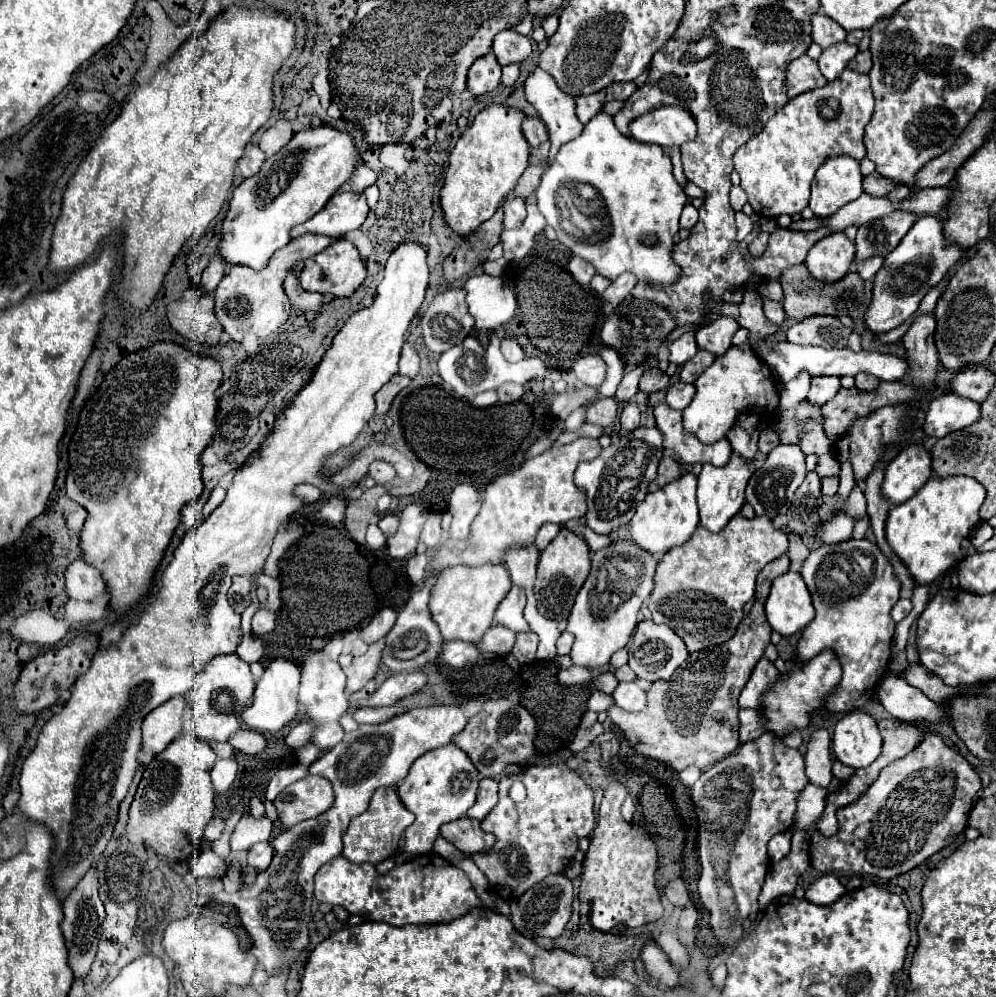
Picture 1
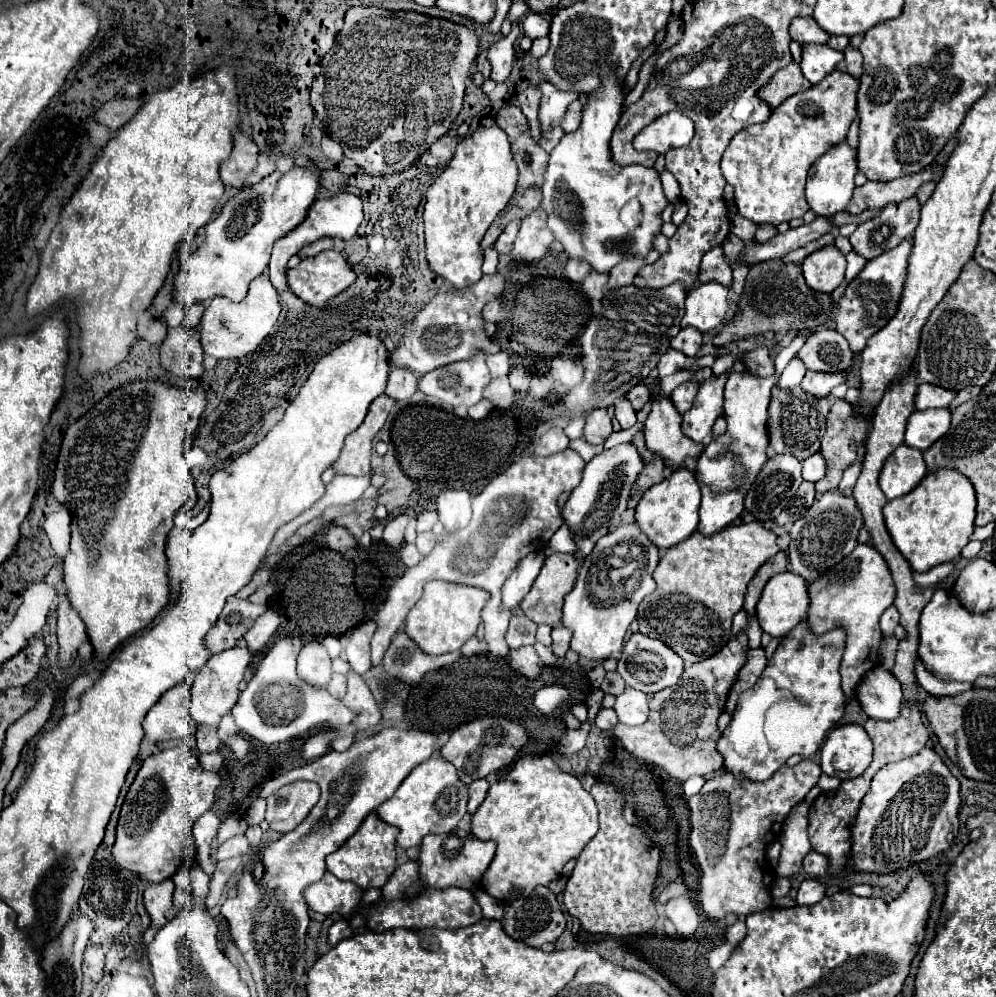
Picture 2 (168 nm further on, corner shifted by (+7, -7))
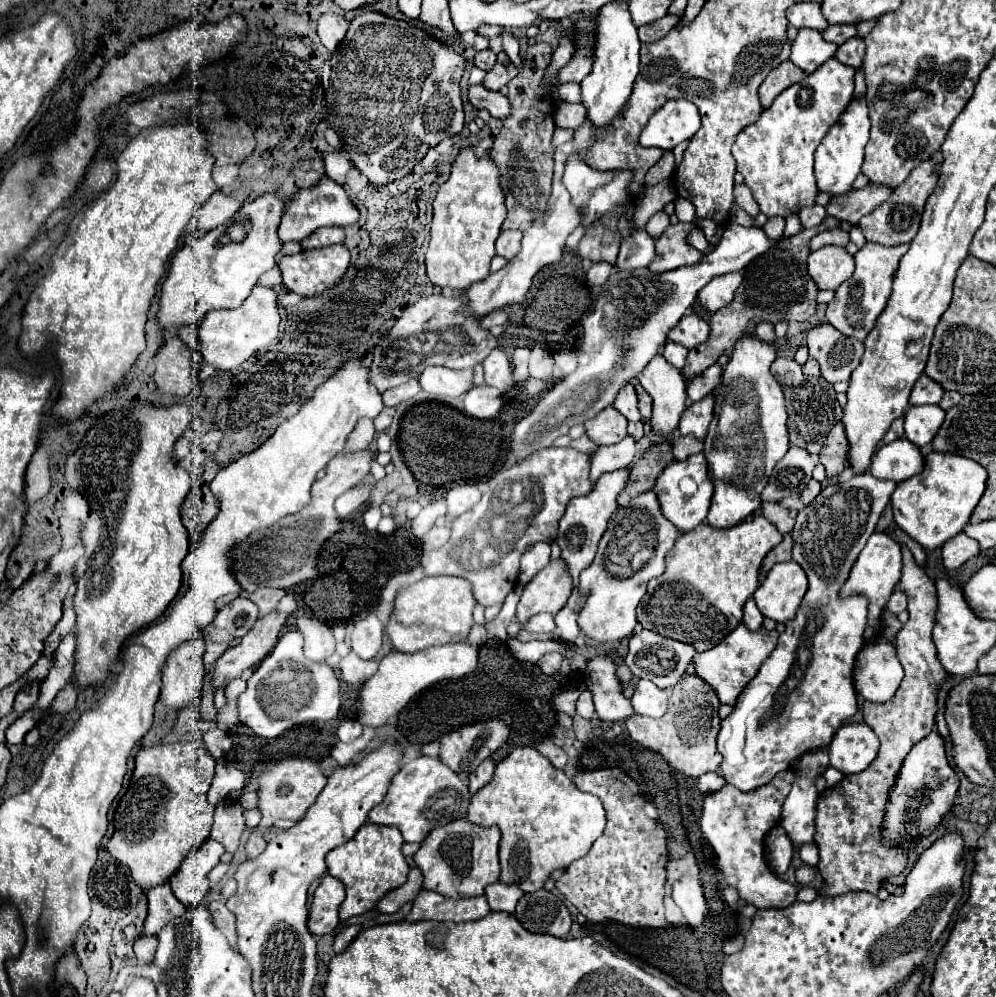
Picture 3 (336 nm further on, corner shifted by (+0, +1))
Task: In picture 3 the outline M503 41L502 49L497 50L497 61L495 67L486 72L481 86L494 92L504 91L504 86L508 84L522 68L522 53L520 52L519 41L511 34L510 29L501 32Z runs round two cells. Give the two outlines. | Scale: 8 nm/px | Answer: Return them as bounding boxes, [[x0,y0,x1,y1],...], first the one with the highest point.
[[501,29,522,69],[481,50,519,92]]

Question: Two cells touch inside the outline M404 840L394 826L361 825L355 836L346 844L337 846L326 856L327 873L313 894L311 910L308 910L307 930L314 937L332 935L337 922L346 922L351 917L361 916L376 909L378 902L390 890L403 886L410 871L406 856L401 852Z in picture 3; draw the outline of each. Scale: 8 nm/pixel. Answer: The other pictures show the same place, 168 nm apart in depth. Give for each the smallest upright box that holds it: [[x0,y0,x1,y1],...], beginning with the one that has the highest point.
[[327,821,410,922],[307,873,345,937]]

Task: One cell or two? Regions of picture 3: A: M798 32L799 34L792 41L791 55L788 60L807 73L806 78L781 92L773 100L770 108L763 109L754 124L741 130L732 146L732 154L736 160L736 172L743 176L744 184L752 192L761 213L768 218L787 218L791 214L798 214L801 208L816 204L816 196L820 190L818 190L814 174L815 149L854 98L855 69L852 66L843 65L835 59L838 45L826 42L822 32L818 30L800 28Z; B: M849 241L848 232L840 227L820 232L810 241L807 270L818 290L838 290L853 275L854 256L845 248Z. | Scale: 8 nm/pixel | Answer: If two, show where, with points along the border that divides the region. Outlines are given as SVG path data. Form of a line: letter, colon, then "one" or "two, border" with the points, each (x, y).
A: two, border (834, 57), (827, 59), (811, 73), (807, 74)
B: two, border (844, 247), (828, 244), (811, 251)

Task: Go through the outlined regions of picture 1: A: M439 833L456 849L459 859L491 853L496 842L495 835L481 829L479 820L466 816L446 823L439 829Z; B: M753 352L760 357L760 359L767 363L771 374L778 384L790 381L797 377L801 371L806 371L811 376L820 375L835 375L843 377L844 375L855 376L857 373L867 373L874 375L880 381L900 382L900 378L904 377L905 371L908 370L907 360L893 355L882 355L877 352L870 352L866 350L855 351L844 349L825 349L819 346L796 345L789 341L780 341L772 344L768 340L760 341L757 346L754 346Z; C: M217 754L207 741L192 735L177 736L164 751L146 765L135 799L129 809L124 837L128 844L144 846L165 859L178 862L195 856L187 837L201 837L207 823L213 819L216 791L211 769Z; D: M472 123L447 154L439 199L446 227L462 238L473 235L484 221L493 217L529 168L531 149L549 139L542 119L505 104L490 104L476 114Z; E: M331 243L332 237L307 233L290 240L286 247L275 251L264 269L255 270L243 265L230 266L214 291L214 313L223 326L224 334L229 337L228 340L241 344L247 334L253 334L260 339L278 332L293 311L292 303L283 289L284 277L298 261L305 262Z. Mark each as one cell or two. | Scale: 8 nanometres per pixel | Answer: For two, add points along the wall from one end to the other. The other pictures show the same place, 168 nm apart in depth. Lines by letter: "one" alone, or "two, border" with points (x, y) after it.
A: one
B: one
C: one
D: two, border (526, 115), (523, 118), (520, 129), (526, 143), (531, 148)
E: one

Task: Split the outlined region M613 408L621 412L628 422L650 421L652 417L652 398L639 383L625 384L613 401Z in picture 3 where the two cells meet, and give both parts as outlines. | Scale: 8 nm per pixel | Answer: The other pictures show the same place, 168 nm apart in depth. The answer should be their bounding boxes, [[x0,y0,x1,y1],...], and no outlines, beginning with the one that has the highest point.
[[613,382,642,422],[635,383,652,421]]

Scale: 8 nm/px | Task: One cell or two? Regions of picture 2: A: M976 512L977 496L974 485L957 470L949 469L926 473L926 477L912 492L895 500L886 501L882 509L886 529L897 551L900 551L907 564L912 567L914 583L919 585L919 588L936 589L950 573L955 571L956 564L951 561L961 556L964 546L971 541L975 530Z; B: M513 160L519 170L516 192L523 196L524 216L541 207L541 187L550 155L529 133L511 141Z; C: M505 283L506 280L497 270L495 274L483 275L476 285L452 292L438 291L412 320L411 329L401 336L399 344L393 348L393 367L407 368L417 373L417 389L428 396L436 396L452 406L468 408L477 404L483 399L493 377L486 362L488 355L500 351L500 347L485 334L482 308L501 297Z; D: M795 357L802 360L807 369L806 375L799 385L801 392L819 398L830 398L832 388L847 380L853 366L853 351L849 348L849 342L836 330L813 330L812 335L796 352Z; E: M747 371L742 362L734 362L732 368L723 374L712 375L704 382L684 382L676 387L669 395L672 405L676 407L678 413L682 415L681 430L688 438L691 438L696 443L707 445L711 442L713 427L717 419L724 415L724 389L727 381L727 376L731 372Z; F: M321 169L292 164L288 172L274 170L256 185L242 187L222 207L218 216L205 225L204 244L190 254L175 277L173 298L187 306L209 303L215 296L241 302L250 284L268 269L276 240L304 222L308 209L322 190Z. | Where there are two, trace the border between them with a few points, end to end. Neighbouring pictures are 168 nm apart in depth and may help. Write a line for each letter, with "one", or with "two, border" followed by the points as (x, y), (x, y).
A: two, border (950, 562), (938, 563), (923, 572), (913, 572)
B: one
C: two, border (489, 353), (485, 350), (477, 350), (466, 359), (446, 363), (419, 376)
D: two, border (850, 368), (839, 371), (807, 370)
E: two, border (699, 383), (692, 405), (683, 415)
F: one

